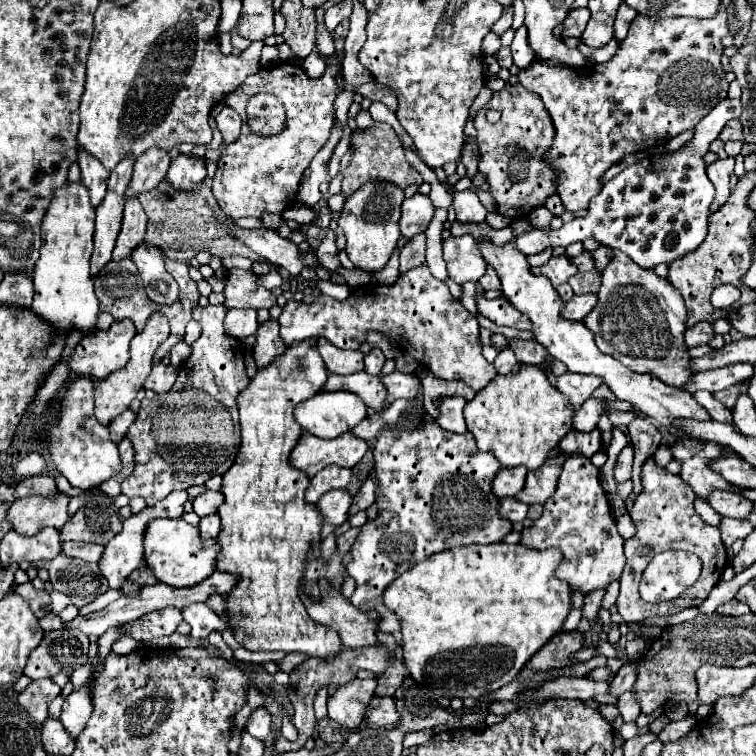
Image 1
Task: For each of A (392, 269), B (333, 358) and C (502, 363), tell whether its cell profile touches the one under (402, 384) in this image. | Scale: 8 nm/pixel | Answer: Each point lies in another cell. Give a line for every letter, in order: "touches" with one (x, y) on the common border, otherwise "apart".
A: apart
B: apart
C: apart

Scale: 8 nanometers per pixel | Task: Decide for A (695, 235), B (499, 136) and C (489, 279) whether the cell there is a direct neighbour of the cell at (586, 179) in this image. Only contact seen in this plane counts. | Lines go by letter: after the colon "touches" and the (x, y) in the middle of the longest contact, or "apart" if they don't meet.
A: touches (710, 111)
B: touches (552, 127)
C: apart

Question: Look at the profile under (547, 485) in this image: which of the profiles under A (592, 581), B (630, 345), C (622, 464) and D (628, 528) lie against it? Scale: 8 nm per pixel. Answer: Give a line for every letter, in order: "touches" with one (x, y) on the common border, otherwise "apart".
A: touches (557, 479)
B: apart
C: apart
D: apart

